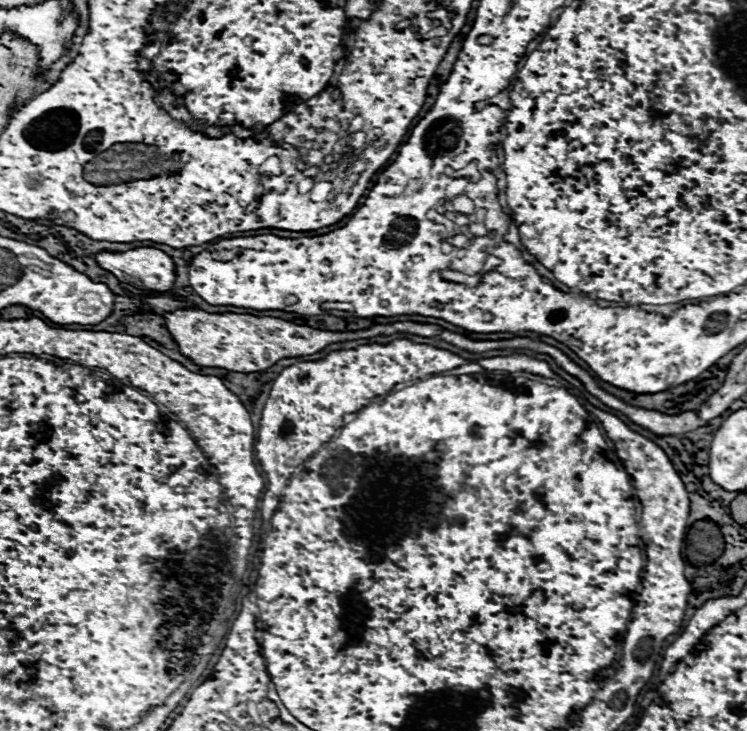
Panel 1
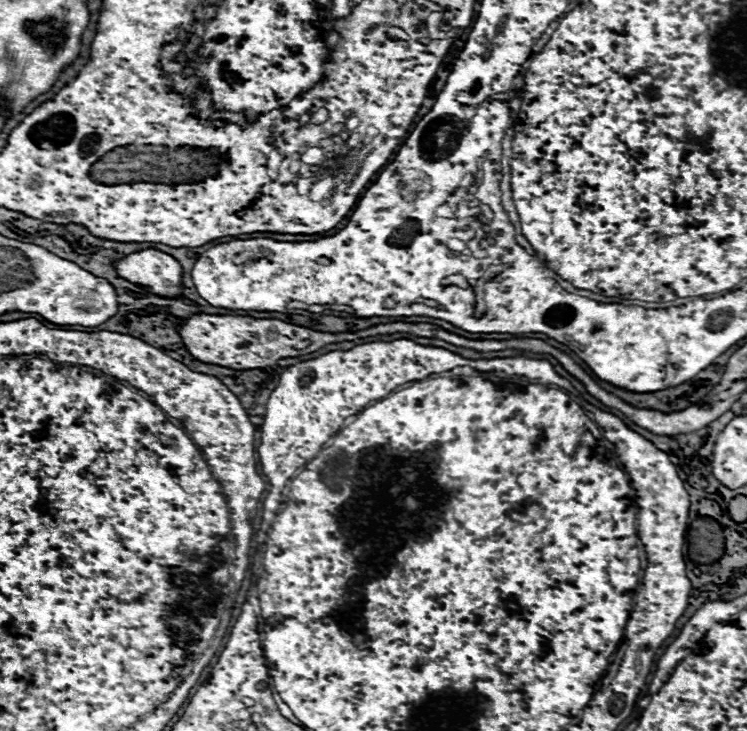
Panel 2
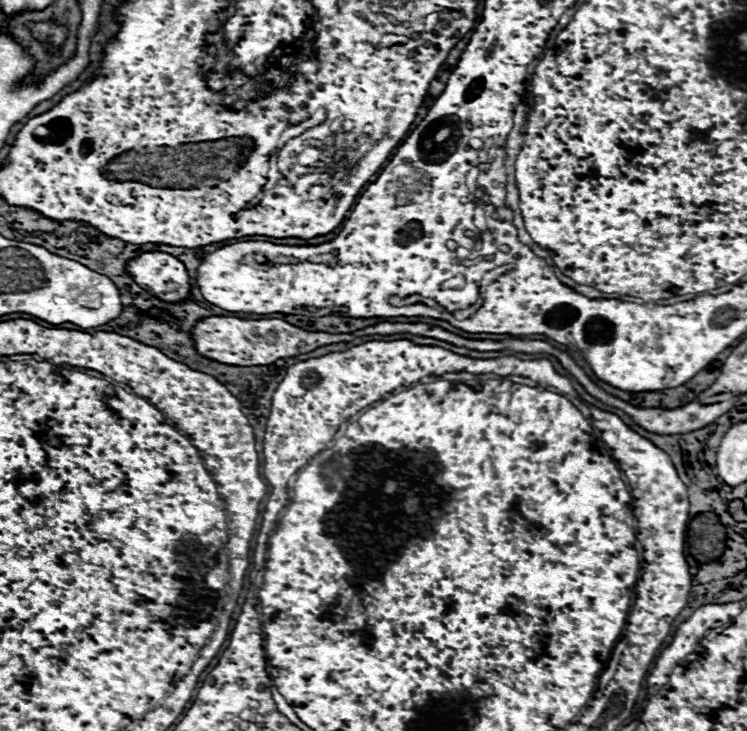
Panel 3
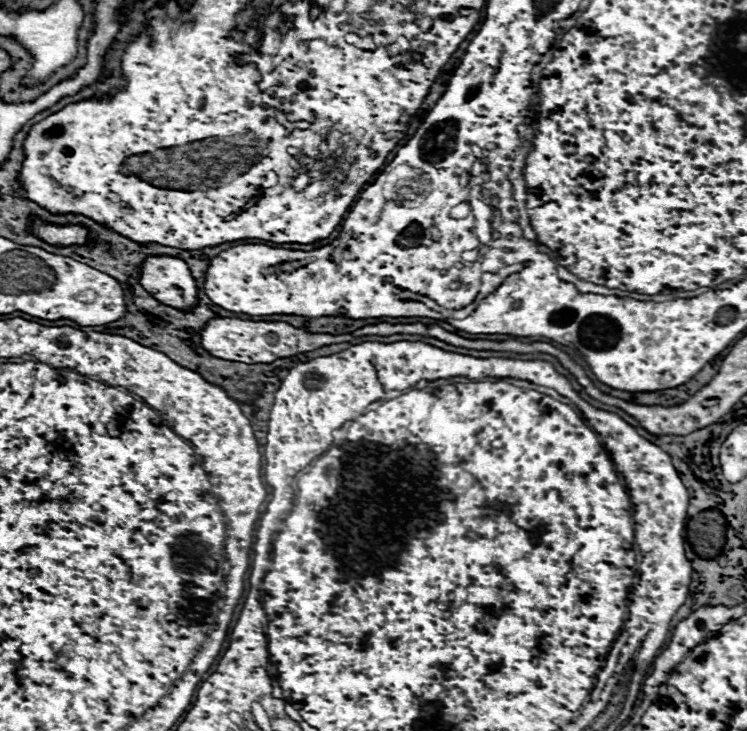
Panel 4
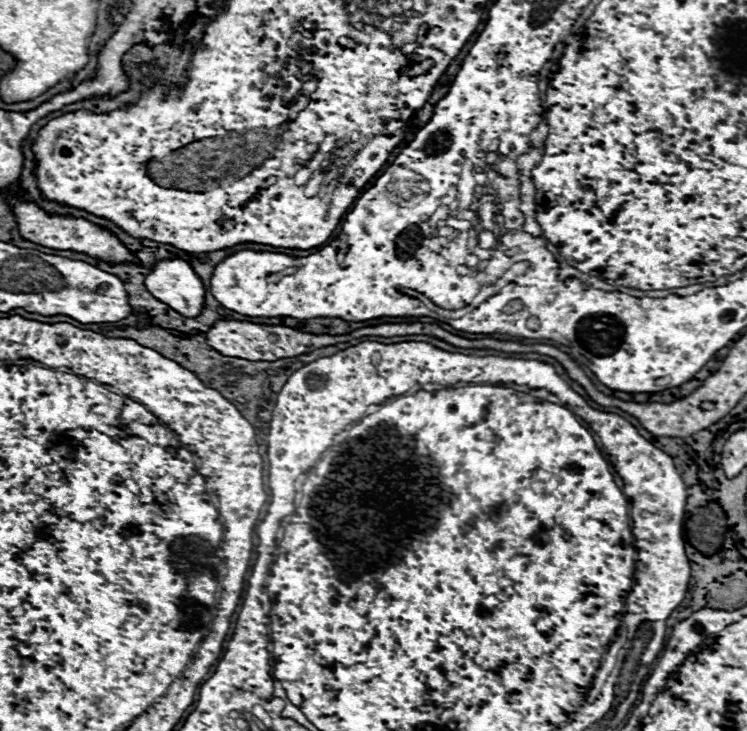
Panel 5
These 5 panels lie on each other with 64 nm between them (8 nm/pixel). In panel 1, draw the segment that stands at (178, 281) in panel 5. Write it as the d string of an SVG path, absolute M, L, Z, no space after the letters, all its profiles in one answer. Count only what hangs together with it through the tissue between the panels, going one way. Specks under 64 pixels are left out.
M136 248L128 252L98 252L98 264L120 282L142 290L170 292L176 282L174 260L158 248Z

